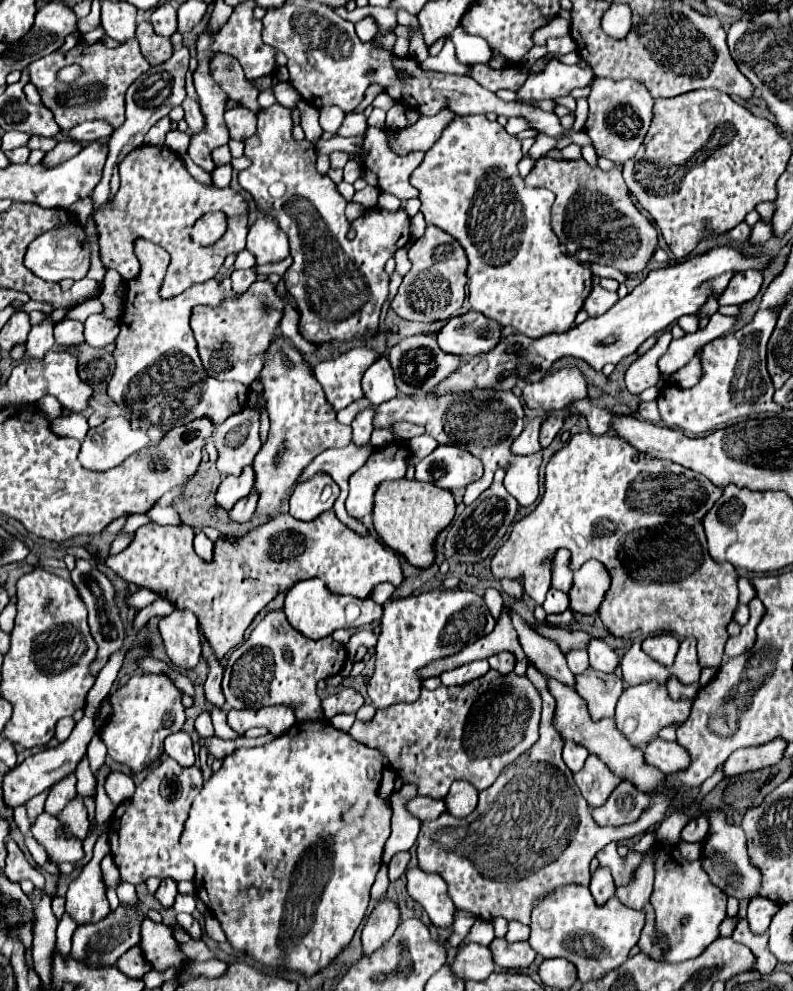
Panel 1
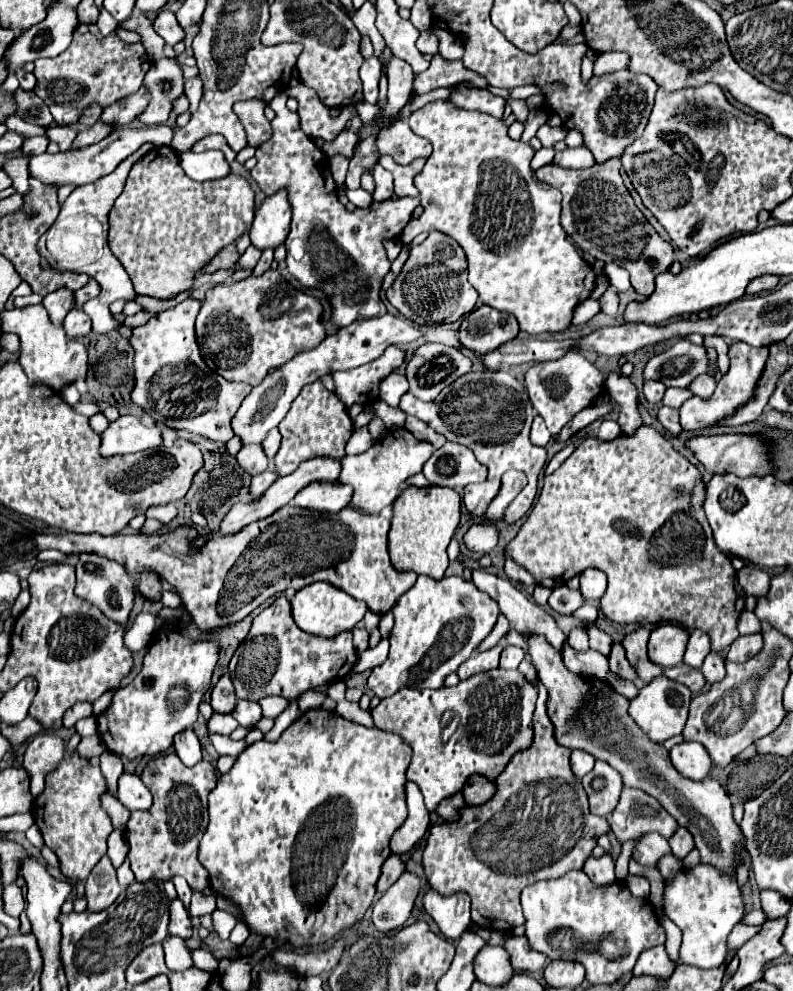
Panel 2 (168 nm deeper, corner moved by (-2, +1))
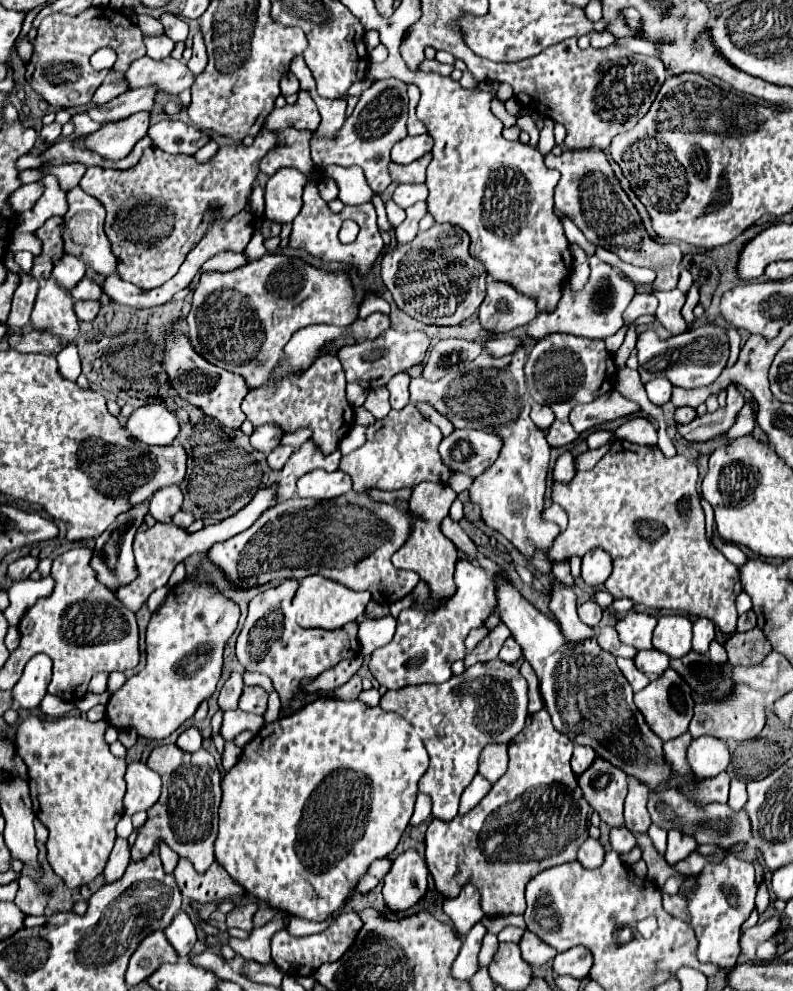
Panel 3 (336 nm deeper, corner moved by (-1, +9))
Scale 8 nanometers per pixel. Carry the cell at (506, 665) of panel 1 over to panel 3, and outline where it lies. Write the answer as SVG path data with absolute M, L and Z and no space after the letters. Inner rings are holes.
M509 637L503 645L503 649L499 651L499 659L505 663L515 663L521 657L521 647L517 645L517 641L513 637Z

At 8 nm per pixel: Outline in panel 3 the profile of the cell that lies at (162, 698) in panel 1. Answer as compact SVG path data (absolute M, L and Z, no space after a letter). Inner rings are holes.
M209 579L175 585L147 625L147 665L115 691L107 705L107 719L117 729L135 727L141 737L165 739L187 719L217 687L223 667L223 649L235 633L241 609L229 601Z

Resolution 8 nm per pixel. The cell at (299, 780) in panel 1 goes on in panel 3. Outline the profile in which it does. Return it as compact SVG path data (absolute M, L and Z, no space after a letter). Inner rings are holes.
M319 697L313 703L307 703L305 707L279 717L273 723L263 725L263 729L249 741L237 761L237 765L225 775L221 781L223 785L223 801L219 807L219 835L215 841L215 857L225 867L225 871L245 887L245 891L253 893L259 901L269 903L271 907L279 907L287 911L289 915L297 915L309 921L325 921L333 911L339 909L339 905L351 895L353 887L359 883L359 879L365 875L367 867L375 859L383 859L391 855L391 851L397 847L405 827L409 825L409 819L413 815L413 805L417 799L417 783L423 777L423 773L429 767L429 755L423 747L423 741L401 715L383 711L381 707L369 707L359 699L353 701L341 701L333 697Z

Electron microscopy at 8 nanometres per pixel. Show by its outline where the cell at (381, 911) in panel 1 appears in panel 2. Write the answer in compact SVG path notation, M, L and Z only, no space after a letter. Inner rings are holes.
M404 873L374 905L372 921L374 927L382 933L394 931L406 923L410 911L414 907L414 899L418 897L420 879L412 873Z

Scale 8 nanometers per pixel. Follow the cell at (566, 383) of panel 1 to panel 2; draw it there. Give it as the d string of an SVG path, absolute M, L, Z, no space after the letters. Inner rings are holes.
M570 351L562 359L538 363L532 369L528 369L526 389L528 389L532 405L542 415L548 431L552 433L552 437L556 437L560 433L560 429L580 409L592 405L594 399L604 391L604 377L602 377L600 369L596 369L590 361L586 361L578 351ZM556 375L560 375L560 379L554 379ZM558 385L560 385L560 395L558 395Z

